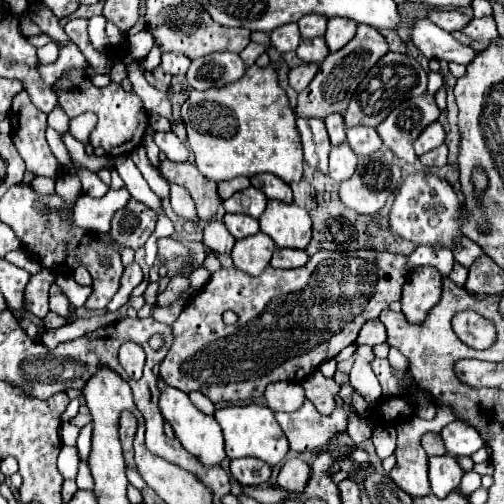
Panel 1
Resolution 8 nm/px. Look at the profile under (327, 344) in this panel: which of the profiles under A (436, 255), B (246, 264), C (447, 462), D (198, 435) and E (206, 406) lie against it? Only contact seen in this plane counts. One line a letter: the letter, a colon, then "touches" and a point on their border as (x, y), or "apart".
A: touches (408, 263)
B: touches (248, 273)
C: apart
D: touches (174, 387)
E: touches (203, 395)

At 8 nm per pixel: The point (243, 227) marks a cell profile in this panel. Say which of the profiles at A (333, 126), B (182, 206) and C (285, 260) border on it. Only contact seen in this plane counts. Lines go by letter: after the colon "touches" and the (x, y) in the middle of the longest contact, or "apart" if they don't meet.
A: apart
B: apart
C: apart

